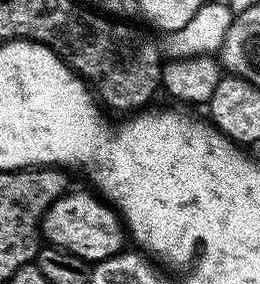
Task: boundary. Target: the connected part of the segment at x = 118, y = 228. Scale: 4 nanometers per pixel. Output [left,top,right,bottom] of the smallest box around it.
[40,189,126,265]

